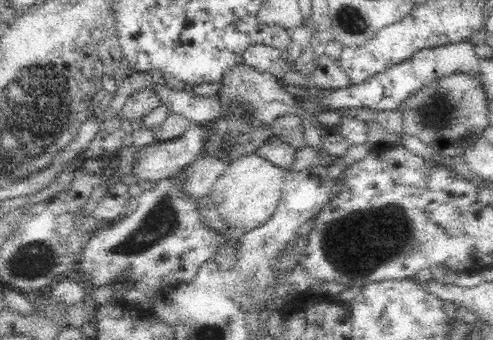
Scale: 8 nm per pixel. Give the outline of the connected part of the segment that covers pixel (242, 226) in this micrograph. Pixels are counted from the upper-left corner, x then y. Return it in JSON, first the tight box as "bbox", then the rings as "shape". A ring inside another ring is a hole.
{"bbox":[208,151,285,234],"shape":[[[257,151],[244,154],[232,160],[223,174],[216,178],[208,197],[215,203],[232,234],[251,232],[264,226],[278,207],[282,197],[284,174],[285,169],[261,157]]]}

